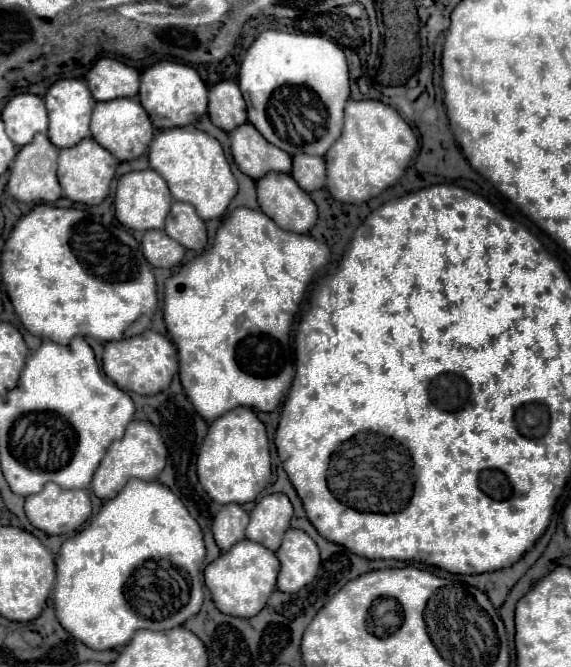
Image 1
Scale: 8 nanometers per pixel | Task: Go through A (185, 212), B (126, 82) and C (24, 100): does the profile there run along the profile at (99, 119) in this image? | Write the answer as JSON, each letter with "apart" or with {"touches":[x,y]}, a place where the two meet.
{"A":"apart","B":{"touches":[109,100]},"C":"apart"}

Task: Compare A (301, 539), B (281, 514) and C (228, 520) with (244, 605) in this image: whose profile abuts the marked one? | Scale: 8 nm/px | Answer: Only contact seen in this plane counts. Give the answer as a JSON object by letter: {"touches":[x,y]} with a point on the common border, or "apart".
{"A":{"touches":[279,569]},"B":{"touches":[260,544]},"C":{"touches":[232,545]}}

